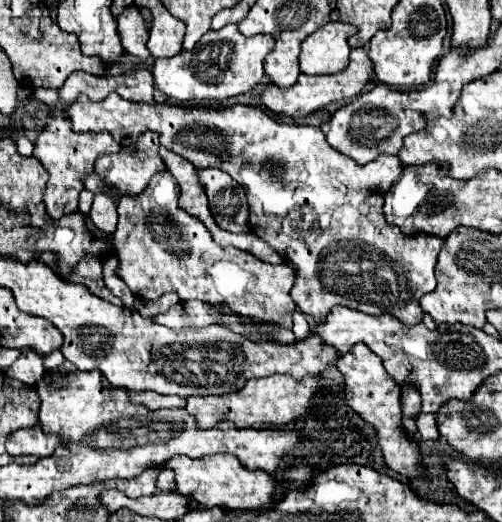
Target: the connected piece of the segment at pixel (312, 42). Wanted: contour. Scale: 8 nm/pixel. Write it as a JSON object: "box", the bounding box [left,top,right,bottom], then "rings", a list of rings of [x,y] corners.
{"box":[299,21,357,75],"rings":[[[329,21],[317,29],[303,41],[299,57],[301,71],[305,75],[331,75],[343,71],[351,53],[347,41],[355,33],[357,29],[353,25],[341,21]]]}

